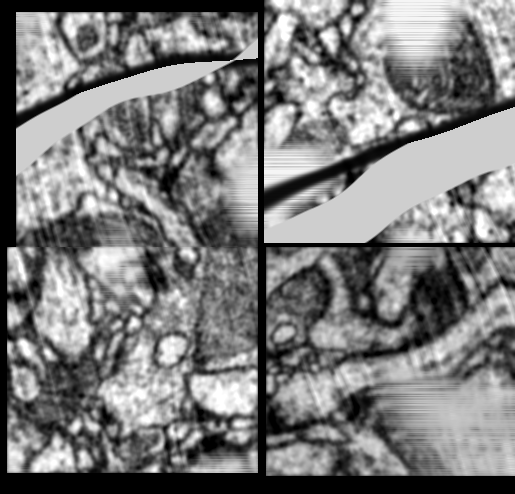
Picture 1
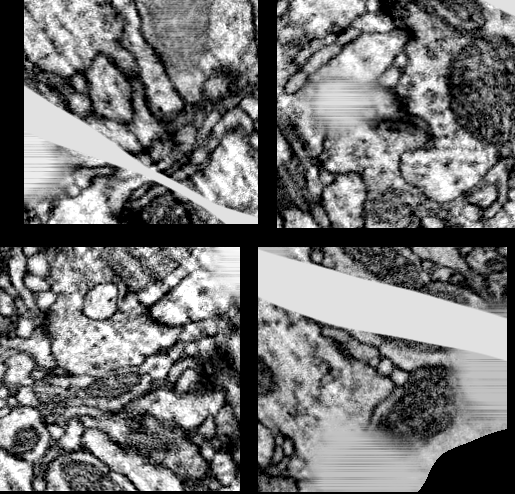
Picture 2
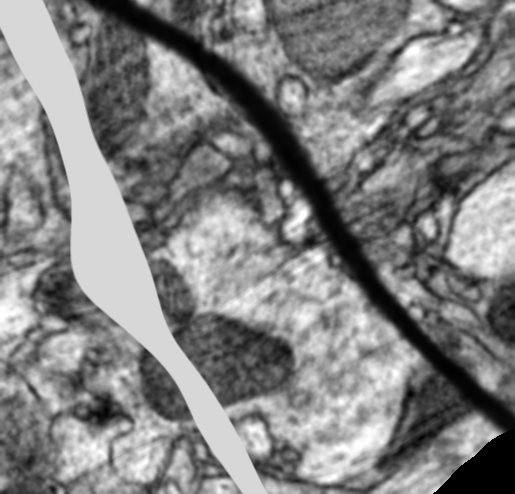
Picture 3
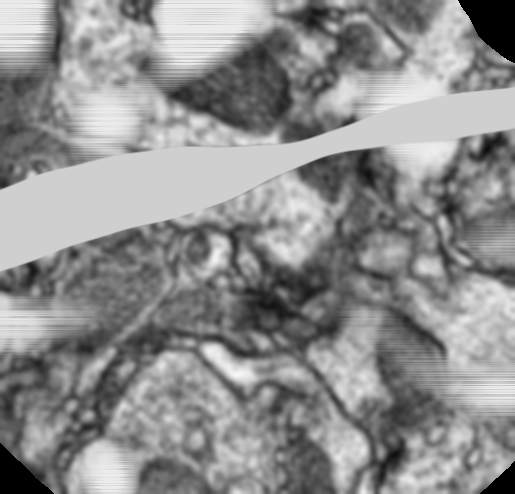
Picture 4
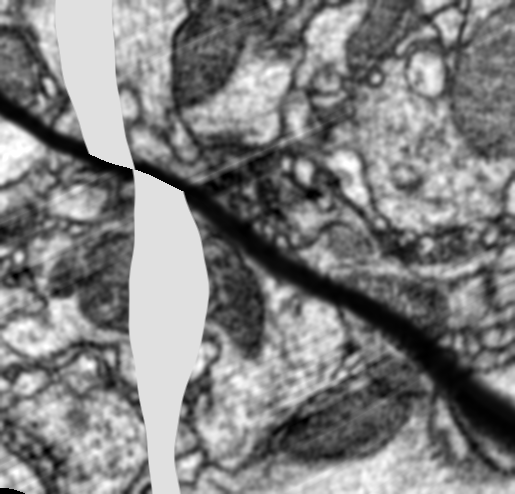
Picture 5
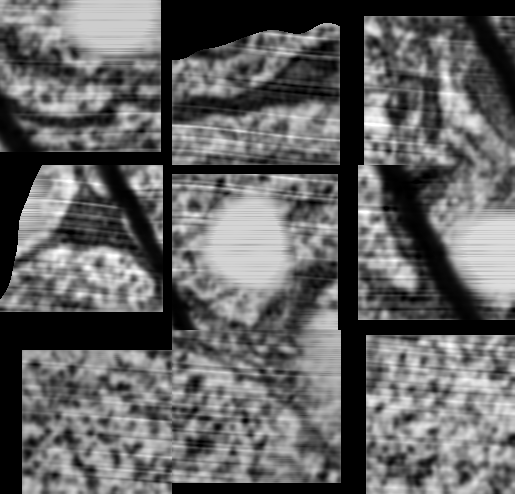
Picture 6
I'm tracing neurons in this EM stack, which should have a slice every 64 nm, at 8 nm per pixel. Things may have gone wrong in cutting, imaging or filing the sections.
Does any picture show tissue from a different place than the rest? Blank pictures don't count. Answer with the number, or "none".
6

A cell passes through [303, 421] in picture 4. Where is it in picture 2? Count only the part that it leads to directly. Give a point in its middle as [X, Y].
[7, 305]

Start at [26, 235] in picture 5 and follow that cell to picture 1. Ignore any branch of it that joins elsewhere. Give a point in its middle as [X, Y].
[277, 51]

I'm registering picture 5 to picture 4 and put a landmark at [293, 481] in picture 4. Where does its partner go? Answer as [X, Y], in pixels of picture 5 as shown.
[384, 52]

